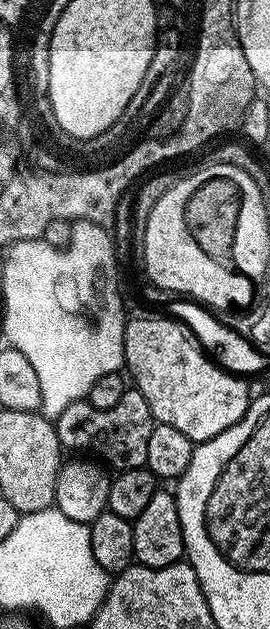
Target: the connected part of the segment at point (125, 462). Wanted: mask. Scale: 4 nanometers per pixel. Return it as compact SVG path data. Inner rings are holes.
M125 390L122 402L118 402L118 406L110 406L110 410L98 410L87 402L71 404L62 410L54 423L61 449L73 448L76 454L93 452L93 457L99 458L105 465L113 464L116 470L143 468L146 465L146 442L150 442L154 421L150 406L140 392Z

